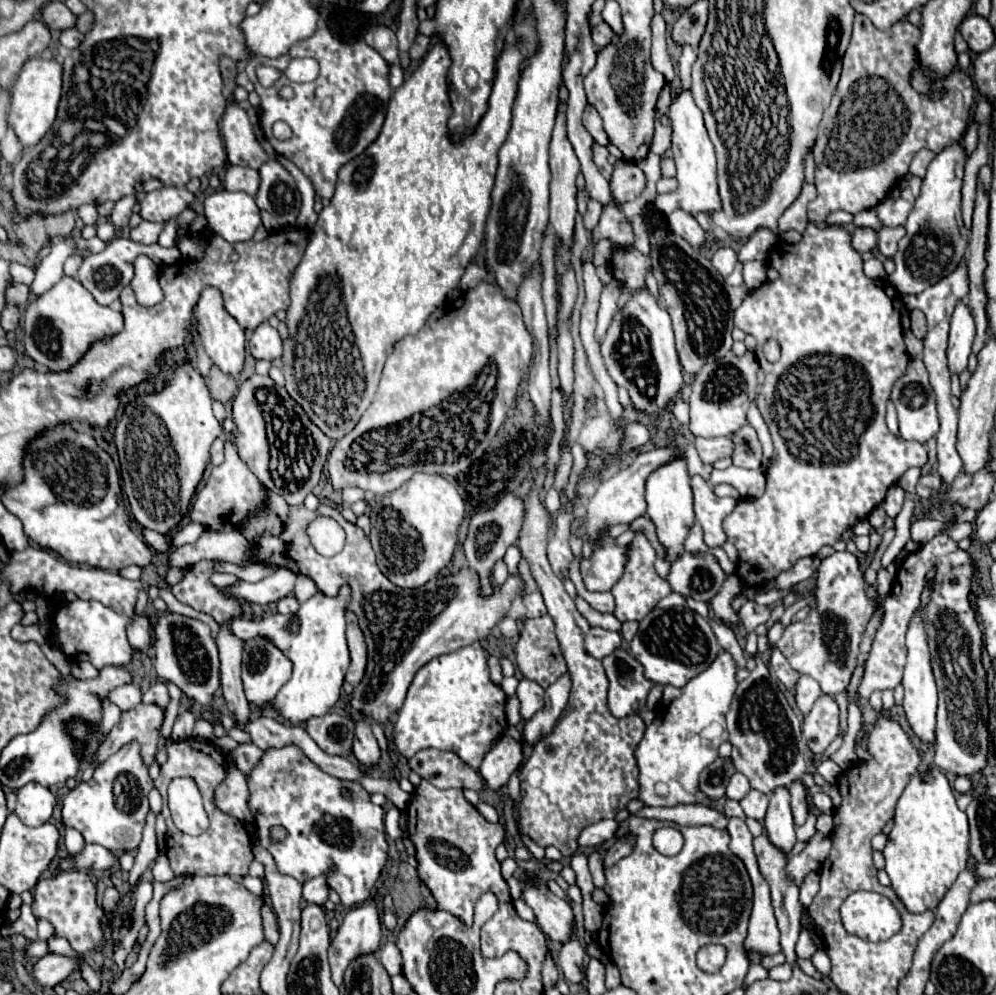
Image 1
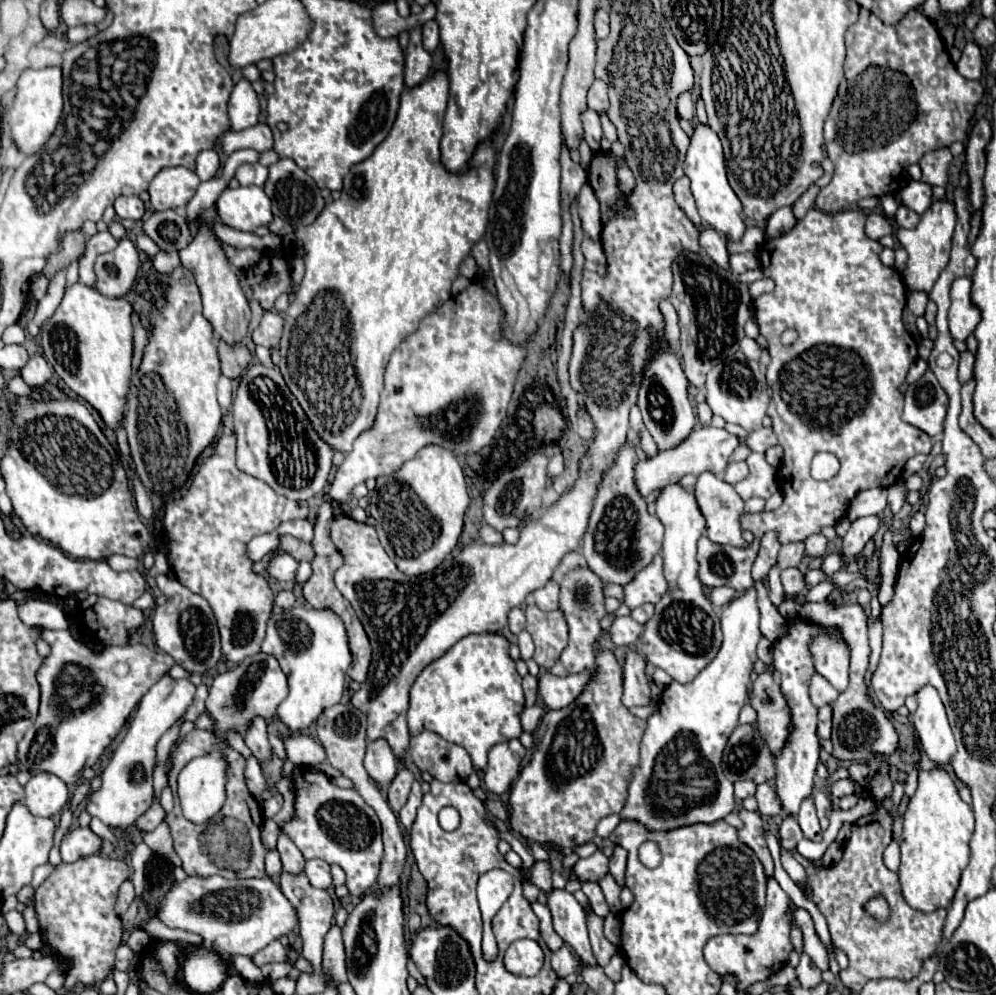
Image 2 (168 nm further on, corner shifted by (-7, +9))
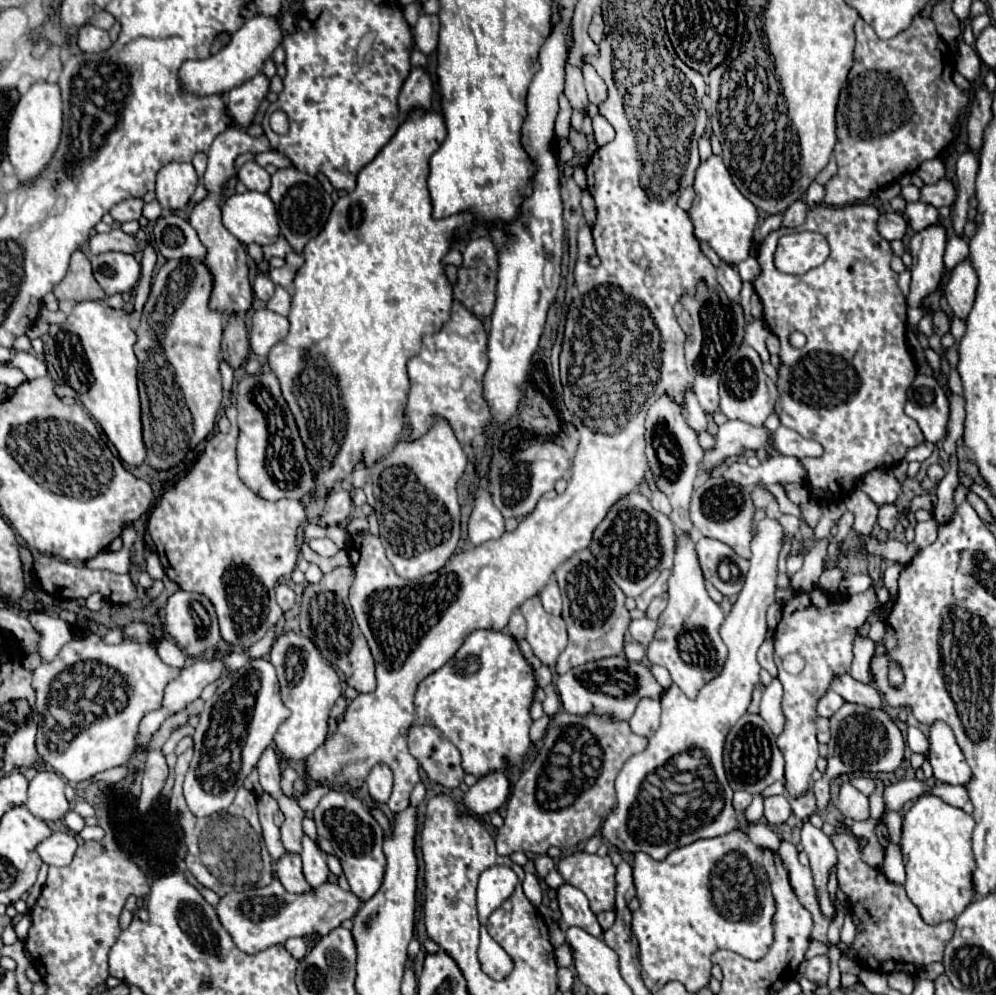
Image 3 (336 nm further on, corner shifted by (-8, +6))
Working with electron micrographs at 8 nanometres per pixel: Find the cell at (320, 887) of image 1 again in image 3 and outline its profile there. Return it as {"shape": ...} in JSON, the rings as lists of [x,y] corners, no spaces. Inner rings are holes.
{"shape":[[[303,836],[301,860],[303,860],[305,880],[311,886],[321,886],[329,876],[329,868],[327,868],[327,862],[325,862],[325,852],[319,850],[319,846],[307,836]]]}

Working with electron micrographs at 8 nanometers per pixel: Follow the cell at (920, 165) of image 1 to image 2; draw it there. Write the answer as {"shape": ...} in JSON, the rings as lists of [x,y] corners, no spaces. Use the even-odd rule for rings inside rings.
{"shape":[[[948,147],[928,151],[928,155],[922,155],[920,169],[922,169],[922,181],[930,185],[944,187],[948,183],[948,165],[952,161],[952,153]]]}

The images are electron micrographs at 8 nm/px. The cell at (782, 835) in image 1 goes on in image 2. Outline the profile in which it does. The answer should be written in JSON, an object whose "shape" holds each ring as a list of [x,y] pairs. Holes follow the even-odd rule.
{"shape":[[[790,619],[788,621],[788,633],[774,643],[774,669],[780,673],[782,683],[780,689],[786,695],[790,709],[792,709],[792,735],[782,753],[776,757],[776,793],[782,801],[782,811],[786,815],[796,815],[800,801],[808,795],[812,795],[812,783],[814,783],[814,771],[818,765],[820,755],[820,739],[816,735],[816,713],[818,709],[812,705],[808,697],[808,683],[814,673],[812,655],[808,651],[808,643],[814,635],[818,635],[820,629],[806,623],[804,619]]]}

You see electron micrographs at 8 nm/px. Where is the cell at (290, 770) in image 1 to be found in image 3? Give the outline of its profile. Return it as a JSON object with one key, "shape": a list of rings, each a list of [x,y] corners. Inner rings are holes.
{"shape":[[[329,790],[315,808],[315,824],[317,824],[317,846],[323,852],[329,852],[341,860],[343,872],[349,880],[351,892],[367,902],[381,886],[385,872],[385,854],[381,850],[383,830],[377,820],[365,810],[365,806],[351,792]]]}

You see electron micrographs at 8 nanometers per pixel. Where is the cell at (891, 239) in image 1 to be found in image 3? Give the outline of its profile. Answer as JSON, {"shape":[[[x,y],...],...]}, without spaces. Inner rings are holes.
{"shape":[[[925,202],[907,204],[905,216],[907,216],[907,220],[915,232],[921,232],[921,230],[939,222],[939,210],[935,206],[925,204]]]}

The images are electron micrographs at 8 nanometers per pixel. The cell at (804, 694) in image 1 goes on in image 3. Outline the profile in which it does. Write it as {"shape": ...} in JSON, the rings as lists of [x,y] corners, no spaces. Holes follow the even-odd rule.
{"shape":[[[827,690],[827,694],[817,704],[817,714],[823,718],[831,718],[843,704],[845,704],[845,700],[837,692]]]}

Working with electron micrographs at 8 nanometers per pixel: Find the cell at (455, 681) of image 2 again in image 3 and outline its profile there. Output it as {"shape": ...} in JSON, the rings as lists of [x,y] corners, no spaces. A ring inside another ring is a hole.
{"shape":[[[475,630],[441,670],[419,684],[415,724],[437,726],[461,752],[465,774],[481,778],[523,762],[531,746],[529,708],[535,690],[535,670],[523,658],[515,638],[497,630]]]}

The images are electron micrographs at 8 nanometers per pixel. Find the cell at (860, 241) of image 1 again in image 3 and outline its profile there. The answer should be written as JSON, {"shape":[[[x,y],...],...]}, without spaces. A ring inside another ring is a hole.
{"shape":[[[885,212],[879,218],[879,234],[887,240],[901,240],[907,232],[907,220],[899,212]]]}

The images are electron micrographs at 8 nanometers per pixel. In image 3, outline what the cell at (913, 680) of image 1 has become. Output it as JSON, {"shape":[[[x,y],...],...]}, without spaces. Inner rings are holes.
{"shape":[[[935,722],[929,730],[931,730],[929,762],[933,766],[935,778],[945,784],[965,786],[971,778],[971,770],[969,764],[965,762],[961,748],[955,742],[951,728],[945,722]]]}

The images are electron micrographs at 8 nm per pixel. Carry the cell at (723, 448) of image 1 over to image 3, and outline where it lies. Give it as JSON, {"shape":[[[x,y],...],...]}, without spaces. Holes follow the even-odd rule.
{"shape":[[[781,426],[773,434],[773,446],[785,456],[797,456],[797,458],[807,458],[807,456],[821,456],[823,446],[819,442],[807,440],[801,434],[797,434],[791,428]]]}

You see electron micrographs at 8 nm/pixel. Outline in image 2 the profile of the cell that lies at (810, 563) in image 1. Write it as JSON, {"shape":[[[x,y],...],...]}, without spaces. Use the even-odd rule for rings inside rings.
{"shape":[[[818,533],[818,535],[810,535],[808,539],[806,539],[806,549],[804,549],[804,555],[806,557],[810,557],[810,559],[814,559],[814,557],[822,557],[824,555],[824,551],[826,551],[826,537],[822,535],[822,533]]]}

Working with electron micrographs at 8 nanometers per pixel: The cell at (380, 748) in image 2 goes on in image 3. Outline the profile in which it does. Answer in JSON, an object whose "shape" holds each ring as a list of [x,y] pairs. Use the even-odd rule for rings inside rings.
{"shape":[[[385,764],[373,766],[369,778],[367,778],[367,790],[375,806],[387,804],[393,788],[393,772]]]}

